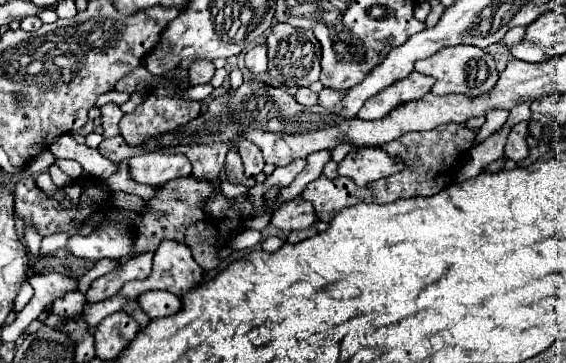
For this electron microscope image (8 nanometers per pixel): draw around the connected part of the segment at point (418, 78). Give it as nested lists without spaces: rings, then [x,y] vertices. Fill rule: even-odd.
[[[413,72],[409,78],[395,82],[393,86],[381,90],[381,94],[375,94],[369,102],[365,102],[365,106],[359,110],[357,118],[361,118],[361,120],[385,118],[397,106],[407,104],[411,100],[421,100],[427,92],[431,92],[433,84],[435,84],[435,78]]]

